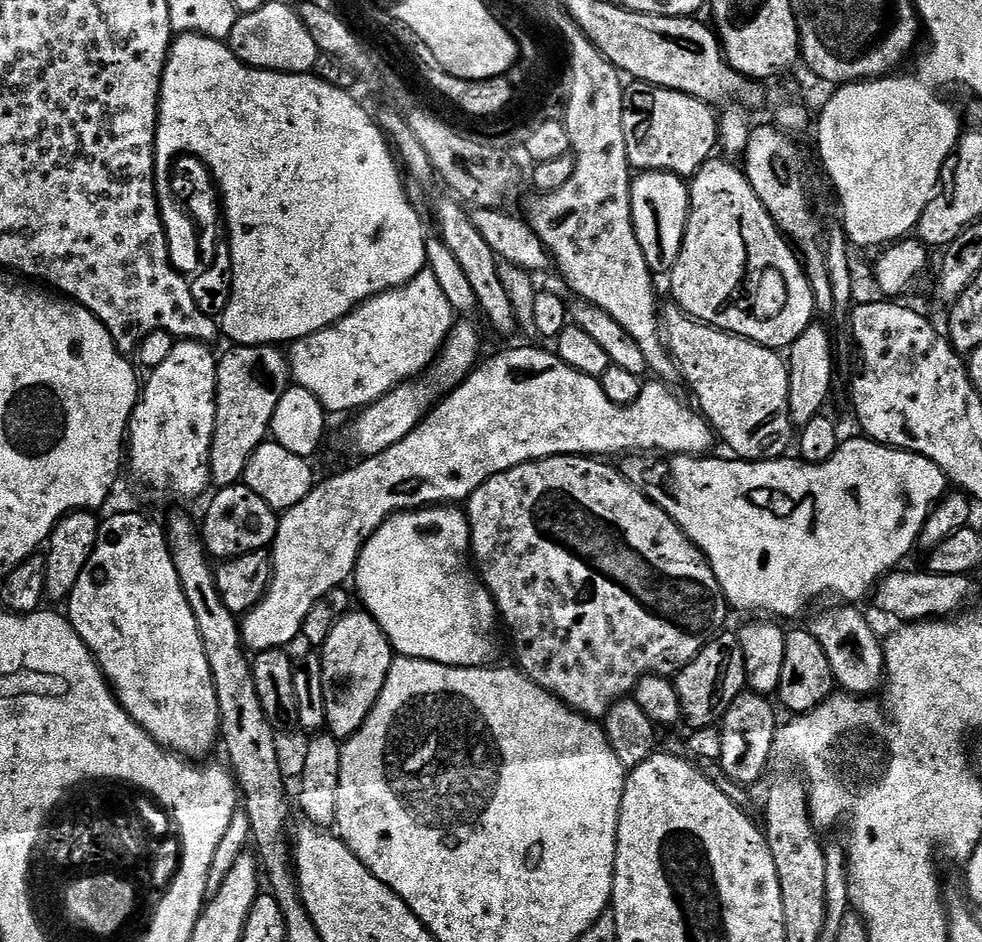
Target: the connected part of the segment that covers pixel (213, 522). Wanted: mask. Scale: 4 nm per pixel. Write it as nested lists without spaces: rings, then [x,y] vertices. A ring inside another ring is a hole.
[[[243,482],[219,489],[215,494],[217,496],[204,516],[204,524],[202,520],[202,539],[209,557],[223,562],[245,556],[247,552],[259,552],[271,545],[280,525],[277,509],[262,502],[262,498]]]

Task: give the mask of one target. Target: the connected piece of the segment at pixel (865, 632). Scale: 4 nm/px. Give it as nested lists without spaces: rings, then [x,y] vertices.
[[[836,606],[829,612],[824,612],[810,625],[814,638],[826,650],[826,658],[830,658],[832,678],[840,684],[845,693],[861,698],[871,697],[872,692],[879,693],[886,680],[884,670],[884,645],[881,637],[876,637],[874,629],[868,625],[868,620],[859,612],[856,606]]]

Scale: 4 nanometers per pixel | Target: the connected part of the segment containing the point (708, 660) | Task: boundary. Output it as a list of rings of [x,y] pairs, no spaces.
[[[721,634],[710,641],[698,654],[698,658],[694,658],[694,662],[690,662],[674,677],[684,720],[692,723],[693,729],[719,725],[728,707],[736,701],[737,695],[745,691],[746,670],[740,642],[735,635],[728,635]]]

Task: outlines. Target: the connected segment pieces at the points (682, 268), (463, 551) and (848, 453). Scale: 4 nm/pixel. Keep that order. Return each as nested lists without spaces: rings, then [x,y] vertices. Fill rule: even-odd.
[[[723,159],[707,160],[690,180],[690,207],[682,250],[670,273],[675,307],[711,328],[733,332],[767,348],[787,350],[813,323],[816,303],[812,287],[808,285],[801,257],[776,227],[758,194],[754,194],[754,186],[750,186],[737,165],[732,165],[735,163],[731,159]]]
[[[429,506],[427,508],[417,508],[410,512],[398,512],[390,517],[378,530],[364,543],[363,550],[356,563],[354,573],[354,584],[356,580],[355,595],[360,595],[363,611],[369,612],[378,622],[378,626],[386,634],[386,638],[392,644],[393,653],[409,656],[415,660],[433,660],[446,666],[455,668],[483,668],[493,663],[492,655],[496,652],[496,624],[498,628],[498,613],[496,604],[492,601],[492,595],[488,593],[488,588],[480,579],[473,561],[470,559],[470,549],[472,546],[472,530],[468,526],[467,515],[456,506]]]
[[[859,438],[860,440],[848,440],[845,439],[843,443],[841,443],[840,447],[836,449],[836,452],[826,461],[821,464],[810,464],[807,462],[801,462],[799,459],[792,460],[793,458],[781,458],[779,460],[742,460],[739,458],[727,458],[728,460],[708,460],[712,458],[701,458],[699,456],[672,456],[671,459],[668,458],[649,458],[644,454],[632,454],[627,457],[623,461],[622,471],[624,473],[624,477],[631,482],[635,486],[635,488],[639,488],[641,492],[643,492],[646,498],[650,498],[657,506],[662,509],[671,520],[682,529],[687,536],[696,544],[696,547],[700,549],[701,554],[707,558],[709,566],[714,570],[714,578],[718,578],[718,582],[720,583],[720,589],[724,591],[724,598],[728,601],[729,605],[733,609],[736,608],[740,612],[761,612],[761,617],[764,618],[775,618],[777,621],[785,622],[784,620],[792,620],[795,616],[800,616],[804,611],[807,610],[808,607],[811,606],[815,600],[820,600],[823,596],[828,596],[833,592],[834,595],[837,596],[837,601],[840,602],[860,602],[856,600],[860,600],[864,595],[871,593],[873,589],[875,589],[876,585],[880,583],[881,580],[884,579],[885,576],[888,575],[889,572],[899,569],[901,567],[900,564],[904,559],[907,558],[908,555],[912,552],[912,547],[915,549],[917,547],[920,532],[923,529],[923,524],[926,522],[928,515],[933,510],[933,507],[944,499],[946,493],[950,488],[950,481],[947,476],[945,476],[944,471],[938,466],[934,466],[934,462],[930,462],[930,458],[922,458],[918,454],[914,454],[913,452],[901,452],[899,448],[888,448],[884,444],[879,444],[877,440],[870,440],[867,438]]]

